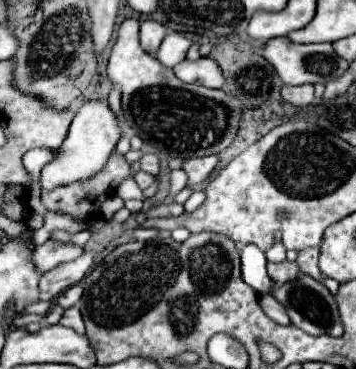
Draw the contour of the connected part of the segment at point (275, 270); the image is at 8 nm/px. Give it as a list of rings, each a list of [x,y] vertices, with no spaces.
[[[284,261],[284,263],[268,263],[268,275],[274,283],[284,283],[284,281],[290,281],[290,279],[296,279],[300,275],[300,269],[296,263],[290,263],[290,261]]]

